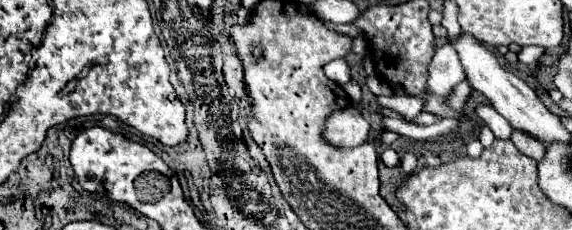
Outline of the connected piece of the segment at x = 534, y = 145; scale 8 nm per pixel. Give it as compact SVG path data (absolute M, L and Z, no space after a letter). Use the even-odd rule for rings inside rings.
M514 130L512 136L510 136L510 140L514 140L514 146L518 146L520 152L524 152L524 154L530 156L530 158L534 158L536 162L538 162L538 160L544 160L544 154L546 154L544 144L540 144L540 142L534 140L534 138L530 138L528 134L524 134L524 132L520 132L520 130Z

